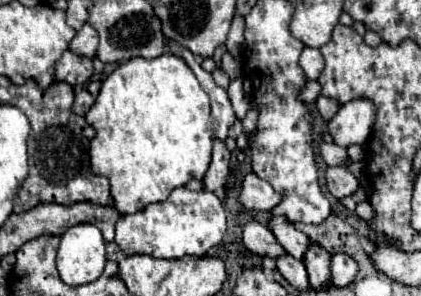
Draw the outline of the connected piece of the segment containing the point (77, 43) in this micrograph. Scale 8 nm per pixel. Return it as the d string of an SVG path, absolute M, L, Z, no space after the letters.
M86 23L76 33L76 37L72 39L70 49L72 49L72 53L80 53L84 57L94 57L96 55L96 49L98 49L98 33L96 33L96 29Z

